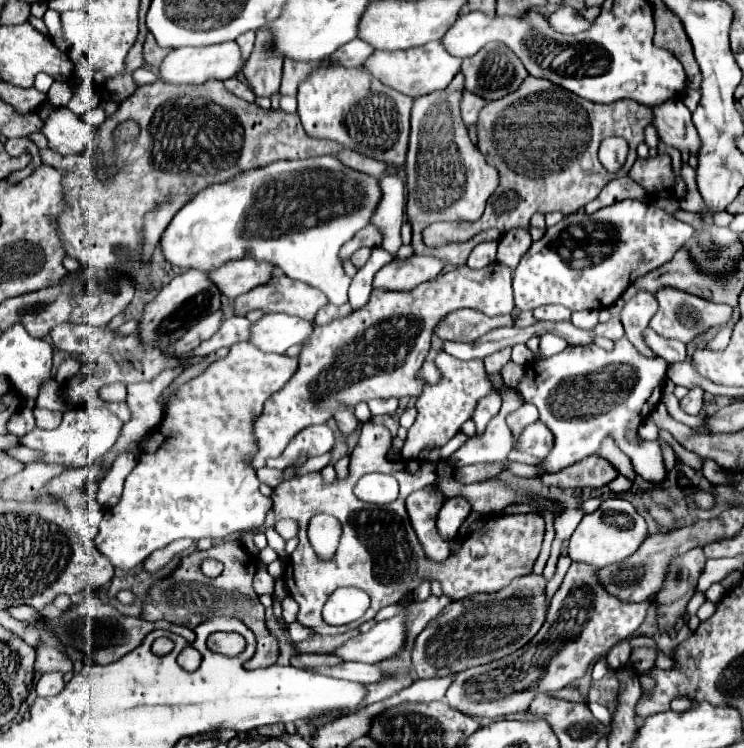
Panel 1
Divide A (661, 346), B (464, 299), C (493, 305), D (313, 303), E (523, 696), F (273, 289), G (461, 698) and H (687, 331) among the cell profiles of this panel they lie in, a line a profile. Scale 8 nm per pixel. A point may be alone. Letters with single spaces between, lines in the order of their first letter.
A
B C
D F
E G
H

